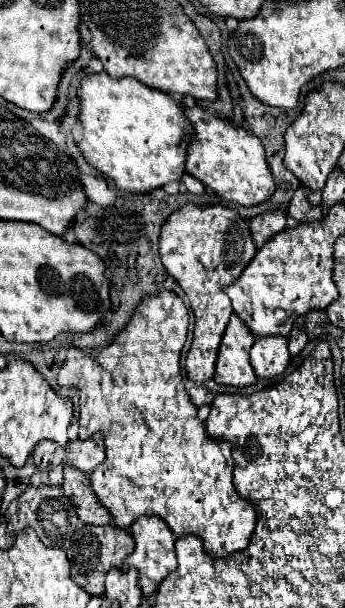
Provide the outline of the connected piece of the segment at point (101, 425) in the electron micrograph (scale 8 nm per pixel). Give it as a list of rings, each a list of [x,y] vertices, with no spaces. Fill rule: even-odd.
[[[164,290],[158,296],[148,296],[108,348],[96,352],[68,348],[66,364],[58,372],[58,384],[80,390],[80,440],[82,434],[102,432],[104,436],[106,460],[90,474],[90,482],[98,502],[114,518],[114,526],[130,530],[140,516],[158,516],[176,536],[194,534],[202,538],[206,554],[226,558],[248,546],[256,528],[256,510],[234,490],[232,444],[216,442],[206,434],[204,424],[196,416],[196,406],[184,392],[180,352],[186,342],[186,332],[188,310],[174,292]]]

